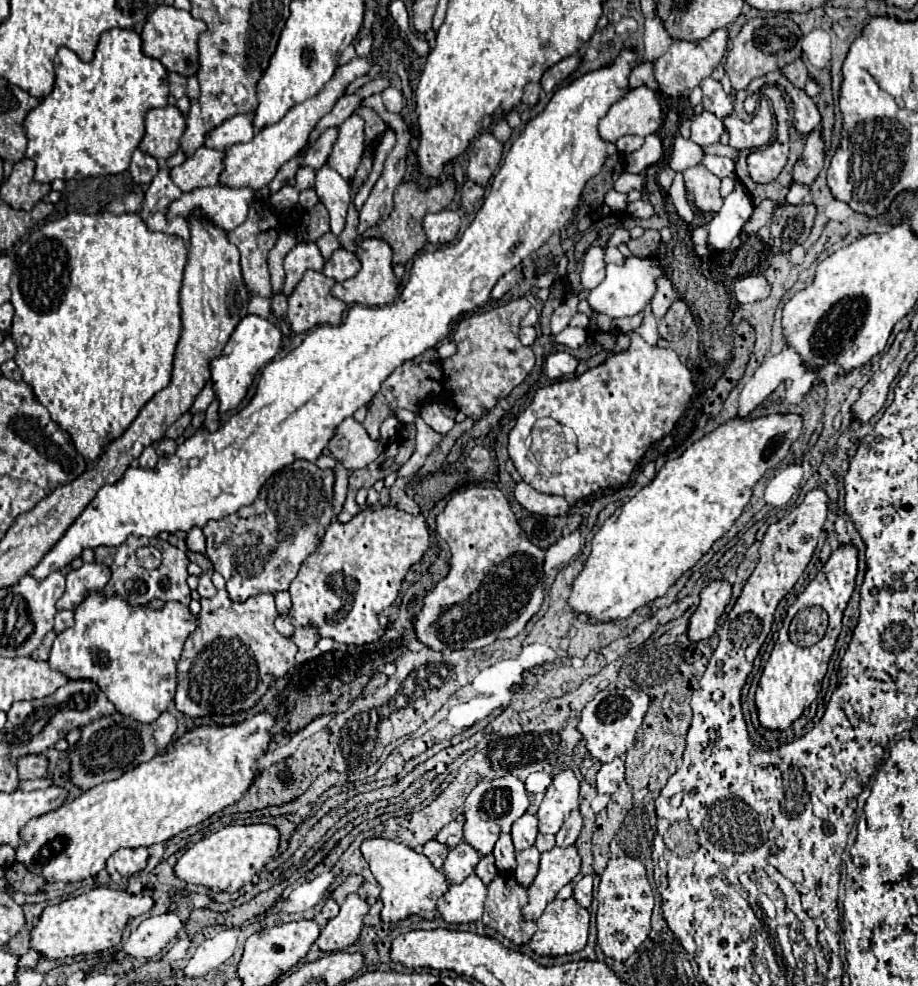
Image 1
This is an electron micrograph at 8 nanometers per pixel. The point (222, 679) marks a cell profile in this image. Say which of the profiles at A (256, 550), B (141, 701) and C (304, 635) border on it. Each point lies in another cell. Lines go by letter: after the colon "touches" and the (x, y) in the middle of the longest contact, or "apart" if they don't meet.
A: touches (248, 597)
B: touches (181, 654)
C: touches (293, 643)

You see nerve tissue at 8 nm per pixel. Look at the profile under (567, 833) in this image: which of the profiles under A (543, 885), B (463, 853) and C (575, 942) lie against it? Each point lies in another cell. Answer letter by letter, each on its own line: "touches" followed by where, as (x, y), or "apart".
A: touches (565, 846)
B: apart
C: apart

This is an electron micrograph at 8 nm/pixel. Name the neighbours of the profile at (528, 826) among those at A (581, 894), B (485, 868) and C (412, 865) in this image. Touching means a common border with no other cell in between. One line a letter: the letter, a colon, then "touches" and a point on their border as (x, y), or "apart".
A: apart
B: apart
C: apart

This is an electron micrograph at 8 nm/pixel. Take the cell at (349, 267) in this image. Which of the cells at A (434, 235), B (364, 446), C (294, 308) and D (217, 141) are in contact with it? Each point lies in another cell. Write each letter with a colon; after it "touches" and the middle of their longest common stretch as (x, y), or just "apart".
A: apart
B: apart
C: touches (328, 276)
D: apart

